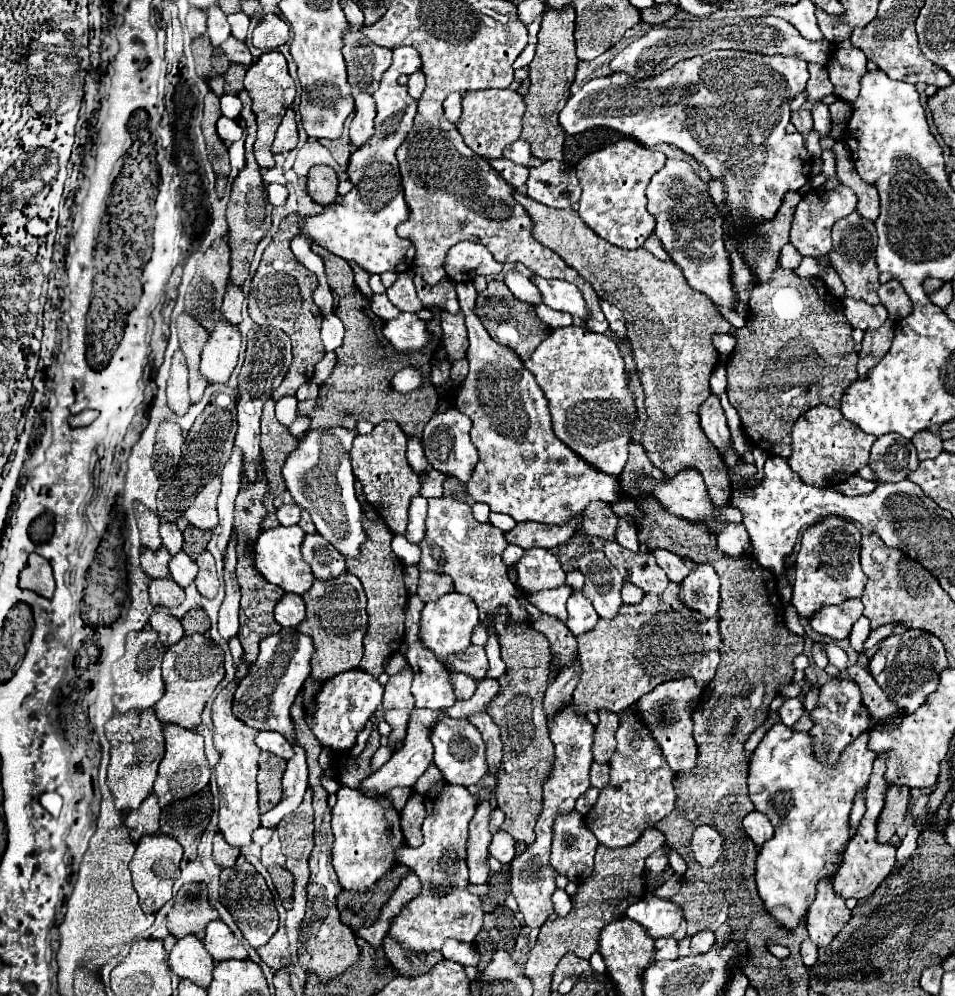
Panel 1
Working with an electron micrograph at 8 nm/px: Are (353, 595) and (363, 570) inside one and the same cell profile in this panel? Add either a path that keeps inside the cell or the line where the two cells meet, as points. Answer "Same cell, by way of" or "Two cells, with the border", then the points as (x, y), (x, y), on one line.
Two cells, with the border (346, 571), (354, 574), (360, 580), (367, 596), (368, 627), (363, 639), (364, 651), (359, 667)

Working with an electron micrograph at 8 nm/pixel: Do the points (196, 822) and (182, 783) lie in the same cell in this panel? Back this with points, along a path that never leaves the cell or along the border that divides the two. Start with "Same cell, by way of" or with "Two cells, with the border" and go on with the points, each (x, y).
Two cells, with the border (161, 807), (166, 807), (172, 802), (177, 802), (192, 794), (197, 794), (204, 789)

